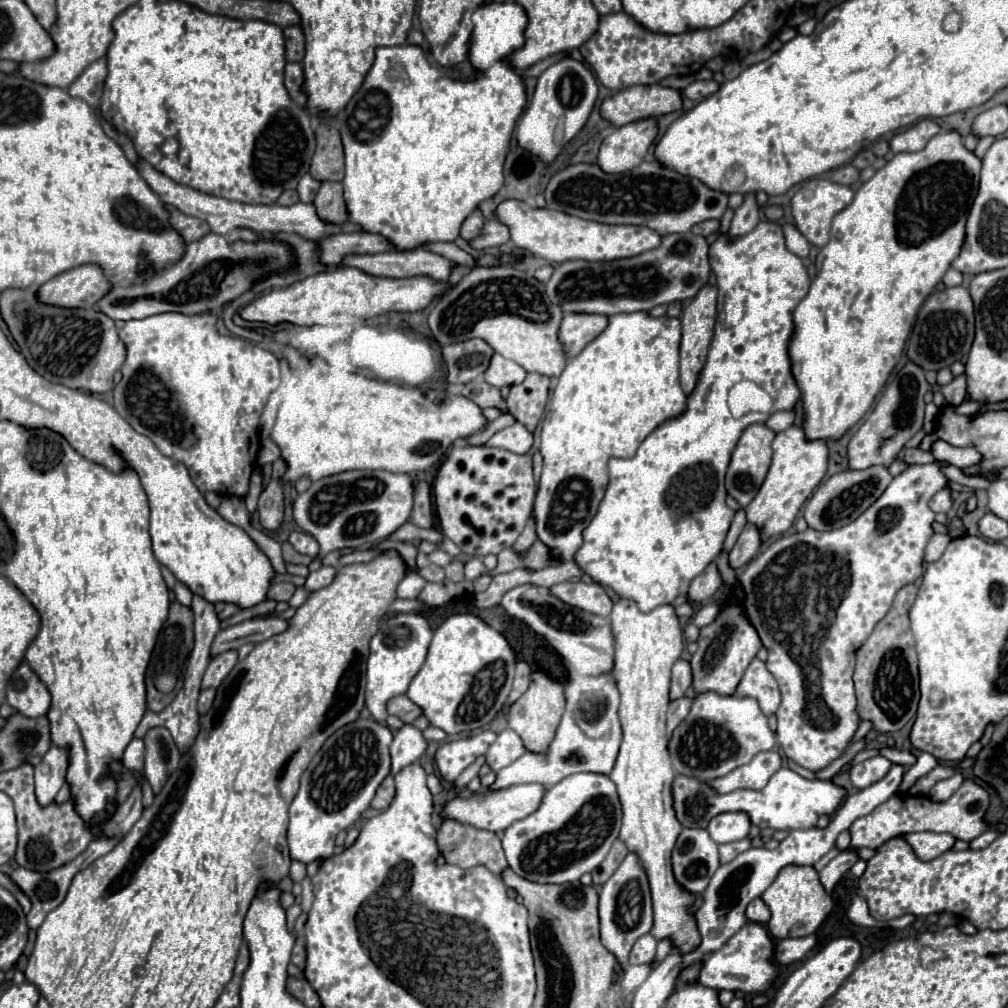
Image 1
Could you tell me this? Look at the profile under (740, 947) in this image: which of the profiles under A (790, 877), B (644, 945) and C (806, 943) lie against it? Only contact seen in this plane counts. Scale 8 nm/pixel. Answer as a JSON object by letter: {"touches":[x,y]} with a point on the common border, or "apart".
{"A":{"touches":[769,932]},"B":"apart","C":{"touches":[774,955]}}

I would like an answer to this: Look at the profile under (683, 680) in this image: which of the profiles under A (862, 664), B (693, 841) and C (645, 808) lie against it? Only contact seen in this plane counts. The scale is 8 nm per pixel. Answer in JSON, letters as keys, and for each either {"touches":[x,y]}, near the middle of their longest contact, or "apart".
{"A":"apart","B":"apart","C":{"touches":[671,675]}}

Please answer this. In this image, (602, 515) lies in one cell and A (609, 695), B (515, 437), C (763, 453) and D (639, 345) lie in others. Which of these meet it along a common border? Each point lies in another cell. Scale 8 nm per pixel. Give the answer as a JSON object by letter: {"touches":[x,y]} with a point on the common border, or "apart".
{"A":"apart","B":"apart","C":{"touches":[741,434]},"D":{"touches":[608,473]}}

